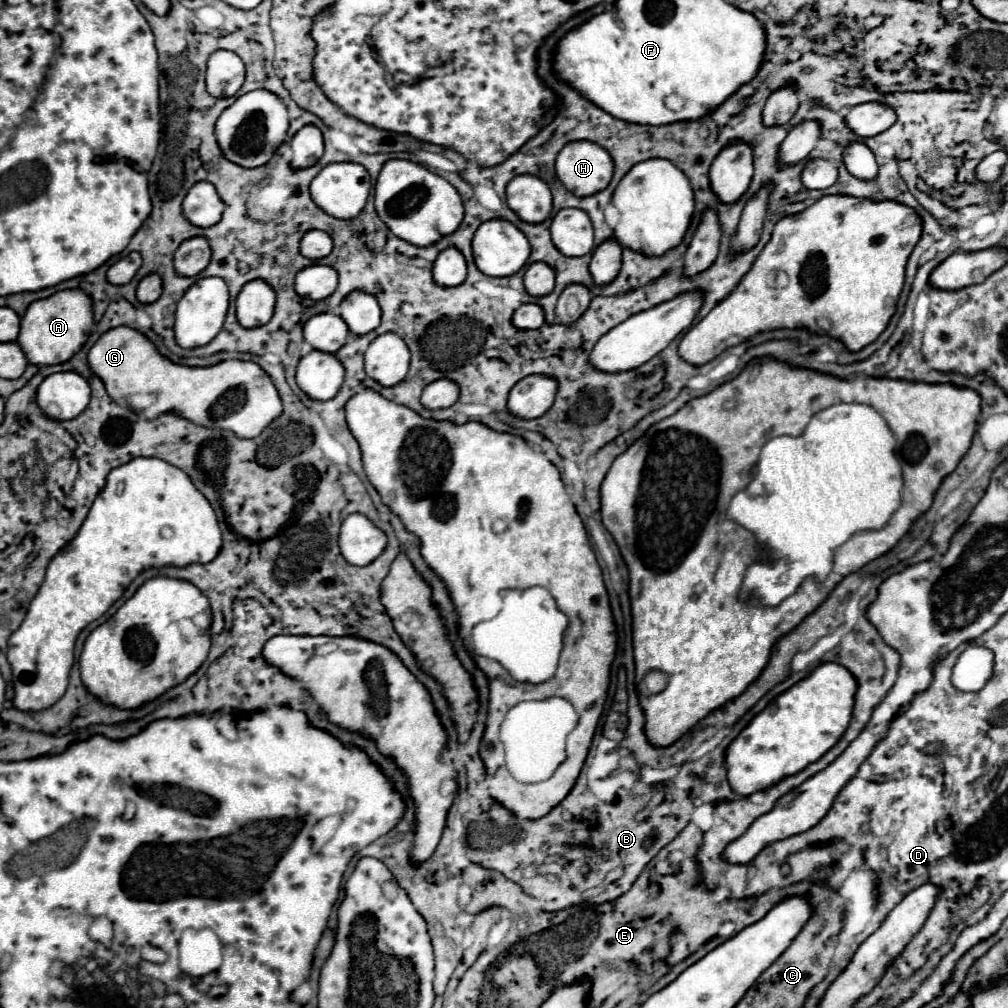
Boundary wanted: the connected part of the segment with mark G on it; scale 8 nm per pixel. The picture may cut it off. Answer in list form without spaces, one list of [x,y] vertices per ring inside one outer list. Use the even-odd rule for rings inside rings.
[[[115,327],[105,331],[97,343],[89,349],[87,361],[91,371],[103,381],[107,395],[123,407],[131,407],[135,413],[139,413],[145,419],[155,419],[163,413],[175,413],[177,417],[183,417],[195,425],[203,427],[215,427],[215,429],[227,429],[233,431],[237,437],[257,437],[273,419],[277,419],[283,411],[281,397],[271,381],[271,377],[253,361],[237,361],[229,359],[213,367],[185,367],[175,365],[163,355],[157,353],[155,345],[141,335],[139,331],[131,327]]]

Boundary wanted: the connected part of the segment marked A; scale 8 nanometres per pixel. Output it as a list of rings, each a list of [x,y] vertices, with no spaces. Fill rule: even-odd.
[[[81,289],[59,291],[47,299],[39,299],[29,305],[21,319],[21,331],[17,343],[33,365],[57,365],[71,359],[87,341],[93,327],[91,299]]]

